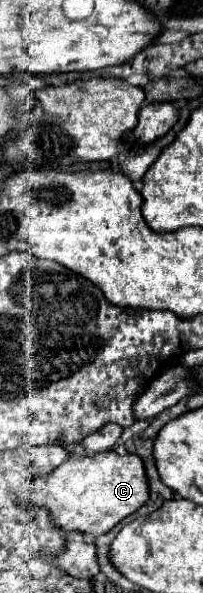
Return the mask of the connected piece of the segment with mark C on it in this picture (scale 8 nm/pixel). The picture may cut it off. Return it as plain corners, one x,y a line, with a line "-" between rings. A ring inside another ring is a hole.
106,451
86,455
84,459
68,459
50,475
34,479
22,503
46,507
54,523
64,531
78,531
98,537
140,509
148,501
148,495
148,477
142,459
130,453
122,457
116,451

